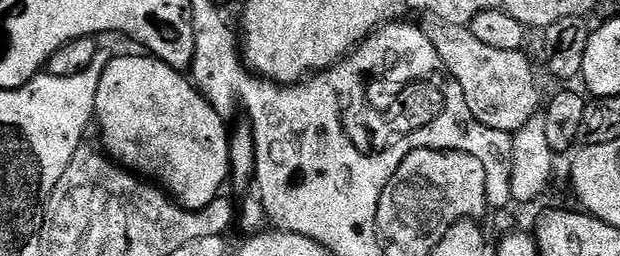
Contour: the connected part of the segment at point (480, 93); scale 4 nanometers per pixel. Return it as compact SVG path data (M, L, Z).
M438 21L428 24L425 30L433 49L437 49L437 57L441 57L443 71L455 79L457 85L461 85L465 105L469 105L469 113L473 113L481 125L514 133L521 130L534 115L540 114L539 79L526 50L493 49L477 41L470 26Z

